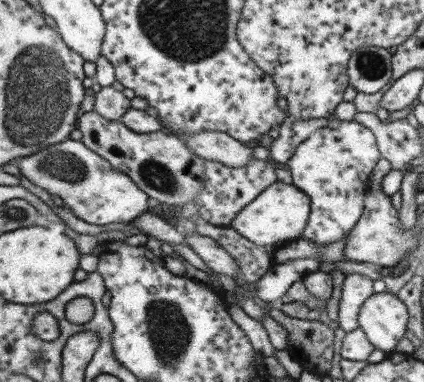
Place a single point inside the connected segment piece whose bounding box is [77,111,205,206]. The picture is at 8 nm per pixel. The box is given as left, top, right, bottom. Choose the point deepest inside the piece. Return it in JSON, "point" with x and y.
{"point":[160,164]}

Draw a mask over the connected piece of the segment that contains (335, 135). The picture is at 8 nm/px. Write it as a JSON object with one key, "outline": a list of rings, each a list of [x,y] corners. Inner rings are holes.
{"outline":[[[332,120],[324,128],[316,130],[310,138],[300,142],[287,164],[293,178],[291,184],[296,186],[298,190],[302,190],[311,202],[308,224],[304,227],[301,238],[306,238],[308,242],[314,242],[314,244],[321,246],[343,240],[344,236],[356,226],[356,222],[360,220],[360,216],[364,212],[369,174],[372,174],[376,162],[380,159],[380,151],[374,131],[356,121]]]}

